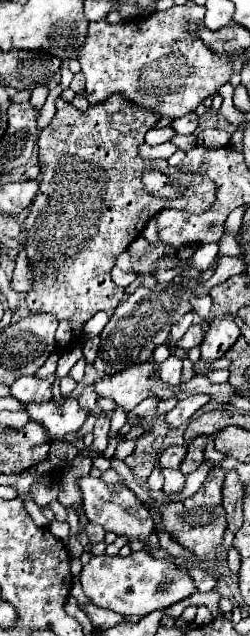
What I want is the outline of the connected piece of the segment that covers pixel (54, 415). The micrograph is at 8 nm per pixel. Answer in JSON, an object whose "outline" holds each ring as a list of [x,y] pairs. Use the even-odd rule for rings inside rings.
{"outline":[[[71,396],[63,398],[63,404],[55,404],[53,398],[47,402],[25,404],[25,412],[31,420],[41,422],[53,440],[63,440],[65,434],[77,432],[89,416],[89,412]]]}

